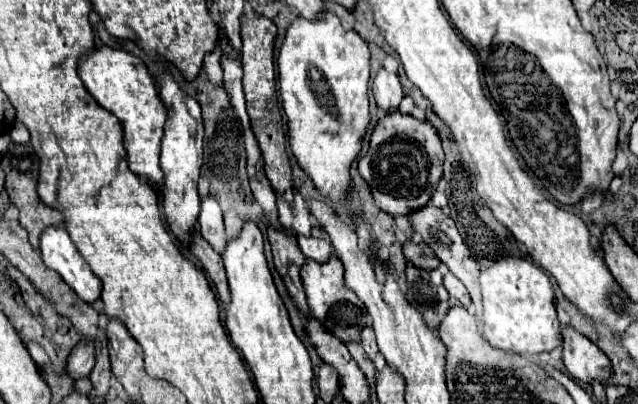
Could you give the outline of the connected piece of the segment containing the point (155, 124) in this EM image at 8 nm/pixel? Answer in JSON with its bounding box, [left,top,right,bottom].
[78,48,168,184]

